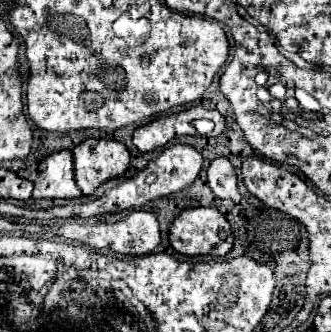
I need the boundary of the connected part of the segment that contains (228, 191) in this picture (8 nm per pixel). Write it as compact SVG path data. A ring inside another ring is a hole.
M218 156L208 166L208 186L220 200L232 200L234 204L240 202L240 192L236 186L236 172L228 158Z

